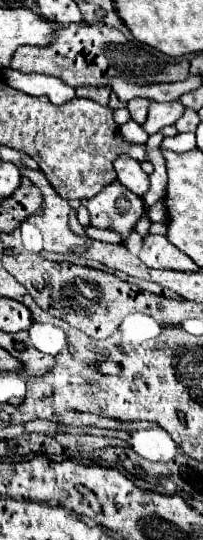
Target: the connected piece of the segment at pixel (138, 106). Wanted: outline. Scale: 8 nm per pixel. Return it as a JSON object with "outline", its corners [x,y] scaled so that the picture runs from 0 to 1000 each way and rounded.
{"outline":[[[650,183],[650,187],[631,187],[631,206],[640,206],[650,220],[680,231],[709,231],[719,213],[729,213],[729,194],[739,194],[729,183]]]}

